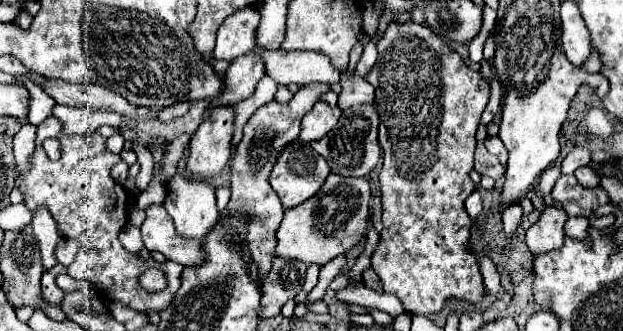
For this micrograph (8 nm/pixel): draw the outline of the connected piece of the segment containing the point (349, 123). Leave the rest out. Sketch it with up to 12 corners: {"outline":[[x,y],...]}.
{"outline":[[374,106],[342,112],[312,142],[330,170],[366,176],[380,160]]}

